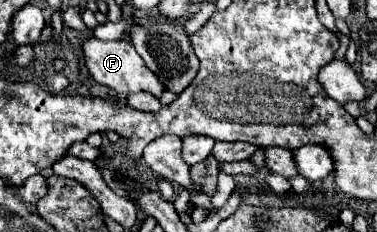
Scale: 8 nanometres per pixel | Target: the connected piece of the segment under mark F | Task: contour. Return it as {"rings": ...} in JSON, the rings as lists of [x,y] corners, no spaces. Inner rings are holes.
{"rings":[[[92,36],[92,38],[82,42],[82,54],[84,54],[84,62],[86,62],[86,68],[88,68],[90,76],[98,84],[104,84],[104,86],[108,86],[108,88],[112,88],[116,92],[124,92],[124,94],[150,92],[154,96],[160,96],[164,92],[162,82],[154,76],[154,72],[138,56],[134,46],[130,42],[126,42],[126,40],[106,42],[106,40],[100,40],[100,38]]]}

